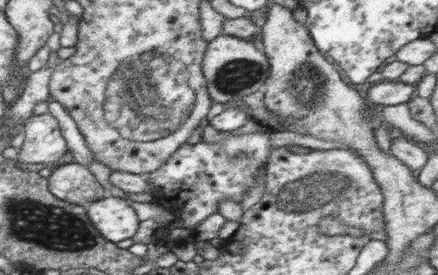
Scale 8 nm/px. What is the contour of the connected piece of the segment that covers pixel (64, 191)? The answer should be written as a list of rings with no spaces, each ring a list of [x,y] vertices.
[[[70,162],[52,168],[52,174],[47,178],[51,194],[71,204],[87,206],[88,204],[105,198],[105,189],[95,179],[88,167],[79,163]]]

